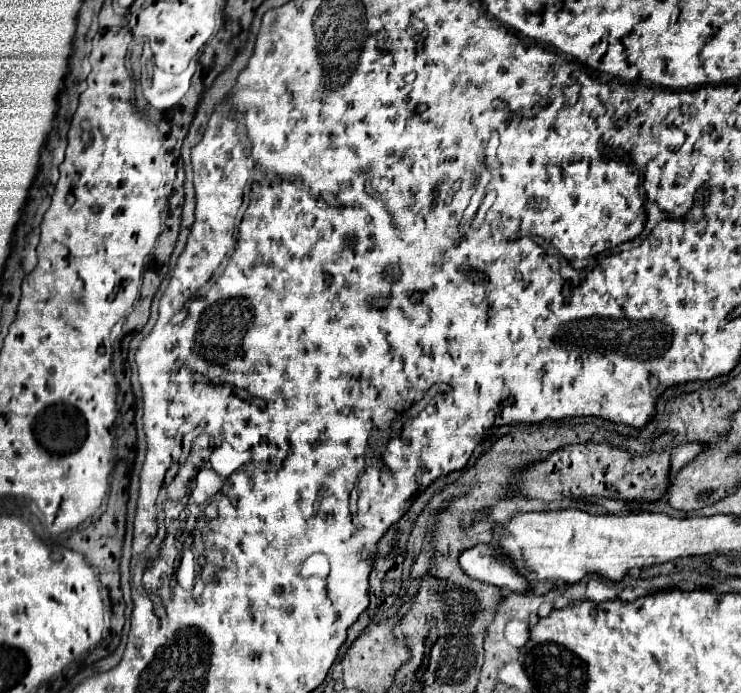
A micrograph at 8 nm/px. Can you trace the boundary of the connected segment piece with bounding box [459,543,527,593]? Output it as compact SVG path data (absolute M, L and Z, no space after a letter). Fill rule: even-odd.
M479 543L471 549L465 549L459 555L459 567L469 579L491 583L495 587L507 587L517 593L527 591L527 581L519 575L513 575L513 571L509 571L509 567L505 567L505 563L497 559L497 551L493 551L493 545Z

